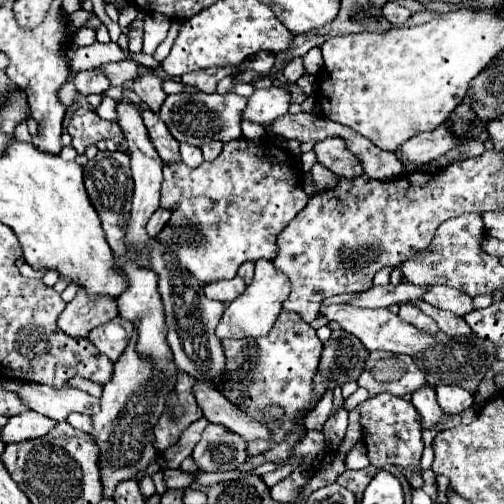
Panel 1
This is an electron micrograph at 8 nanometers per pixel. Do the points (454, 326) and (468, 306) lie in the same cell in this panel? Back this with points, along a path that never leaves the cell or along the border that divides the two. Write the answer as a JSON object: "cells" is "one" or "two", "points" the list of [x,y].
{"cells":"two","points":[[422,300],[431,306],[451,311],[454,315],[464,318]]}

